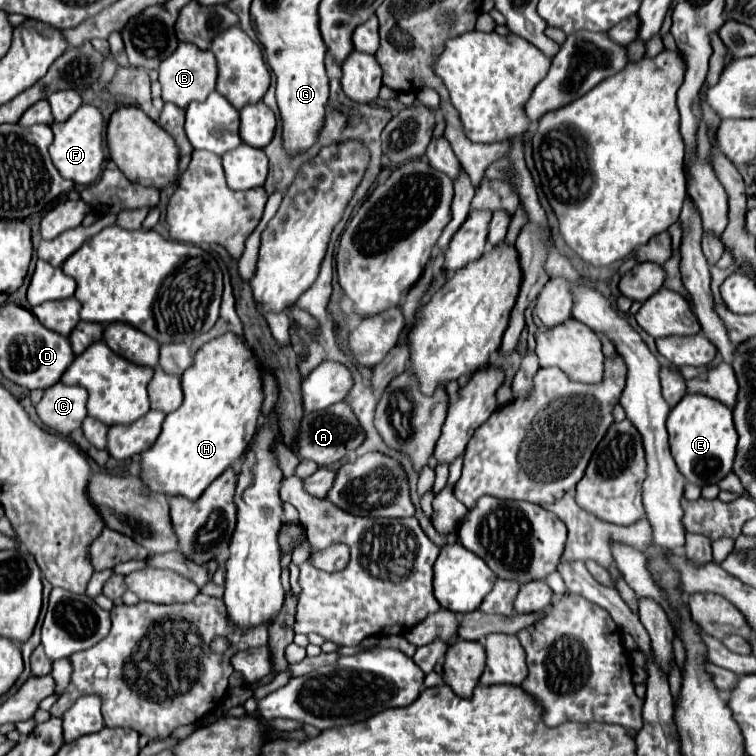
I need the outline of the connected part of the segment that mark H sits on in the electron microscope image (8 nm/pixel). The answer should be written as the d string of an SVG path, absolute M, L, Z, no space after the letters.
M222 334L206 342L196 354L192 366L182 374L184 404L166 416L162 424L162 434L156 444L142 454L142 474L140 478L152 492L162 492L168 496L184 496L198 500L200 494L230 466L232 460L240 458L256 434L258 418L262 410L262 372L258 358L248 348L244 336Z

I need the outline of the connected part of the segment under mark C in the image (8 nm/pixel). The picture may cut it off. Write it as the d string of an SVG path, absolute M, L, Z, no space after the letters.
M58 382L44 392L36 404L36 414L48 428L68 436L86 418L86 400L88 392L84 388Z

